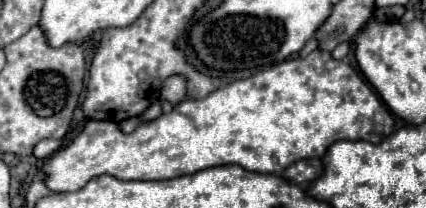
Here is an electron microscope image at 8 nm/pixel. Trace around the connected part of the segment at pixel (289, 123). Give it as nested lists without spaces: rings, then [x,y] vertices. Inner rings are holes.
[[[313,50],[307,58],[289,58],[289,60],[283,60],[271,68],[265,68],[261,72],[257,72],[255,76],[251,78],[245,78],[245,80],[235,80],[223,88],[217,88],[215,92],[211,92],[207,98],[203,100],[183,100],[179,102],[171,114],[161,114],[159,118],[155,120],[141,120],[139,126],[131,132],[131,134],[125,134],[121,132],[113,122],[99,122],[99,120],[89,120],[85,130],[65,148],[61,148],[59,152],[55,152],[51,158],[47,158],[41,166],[41,172],[45,172],[45,186],[51,190],[51,192],[73,192],[73,190],[79,190],[83,188],[91,178],[95,176],[101,176],[101,174],[109,174],[109,176],[115,176],[119,180],[169,180],[169,178],[177,178],[177,176],[183,176],[183,174],[193,174],[193,172],[199,172],[203,168],[211,168],[211,166],[223,166],[223,164],[237,164],[249,172],[261,172],[261,174],[283,174],[283,170],[287,166],[291,166],[293,162],[297,160],[307,160],[307,158],[323,158],[325,152],[329,150],[331,144],[339,142],[339,140],[365,140],[365,142],[371,142],[371,144],[379,144],[381,140],[385,140],[387,136],[391,136],[393,132],[393,116],[389,114],[389,110],[379,102],[377,94],[371,90],[371,86],[363,80],[363,76],[349,64],[341,62],[341,60],[335,60],[331,56],[331,52],[327,50]]]

